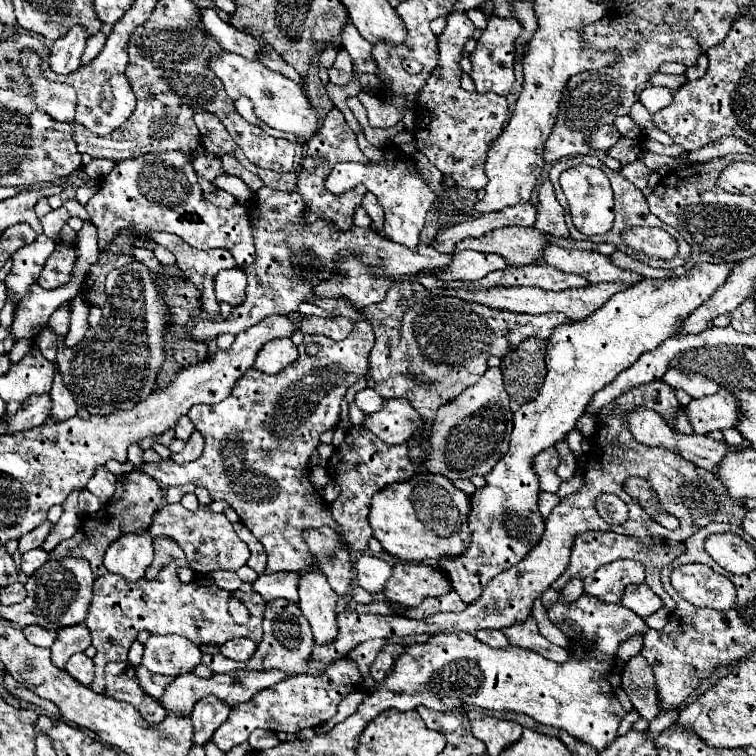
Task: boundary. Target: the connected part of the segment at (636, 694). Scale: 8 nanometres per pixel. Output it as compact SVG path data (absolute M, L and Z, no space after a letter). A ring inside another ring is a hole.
M640 654L624 664L622 688L642 718L654 720L658 716L654 674L652 674L652 668L648 668L648 662L644 662Z

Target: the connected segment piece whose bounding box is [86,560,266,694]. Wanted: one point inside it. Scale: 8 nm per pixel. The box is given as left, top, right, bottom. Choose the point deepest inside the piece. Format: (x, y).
(120, 610)

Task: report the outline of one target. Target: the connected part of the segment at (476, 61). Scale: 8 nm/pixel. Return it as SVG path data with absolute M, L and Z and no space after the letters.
M488 18L488 26L478 40L478 48L470 54L472 62L472 80L476 84L476 92L496 92L508 94L514 84L514 54L516 54L516 38L522 34L522 24L516 18Z

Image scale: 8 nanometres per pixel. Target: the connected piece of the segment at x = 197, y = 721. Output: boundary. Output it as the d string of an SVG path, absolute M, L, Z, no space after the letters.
M204 696L196 702L192 710L192 722L194 722L194 744L204 744L212 738L214 730L226 722L230 714L230 706L214 696Z

